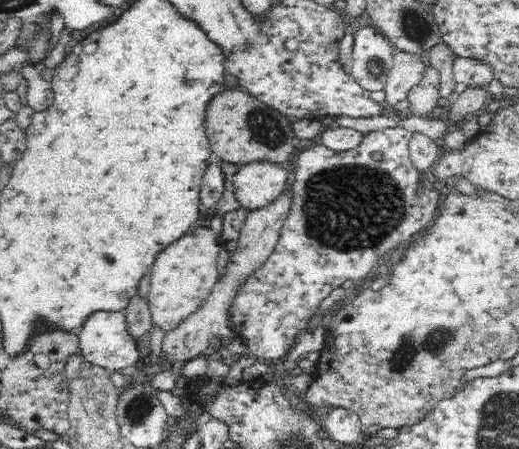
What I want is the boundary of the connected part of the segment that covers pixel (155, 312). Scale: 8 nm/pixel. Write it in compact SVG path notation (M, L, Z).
M199 227L171 243L171 247L157 257L148 291L149 309L155 325L167 331L201 307L219 273L216 259L220 247L220 235L210 228Z

